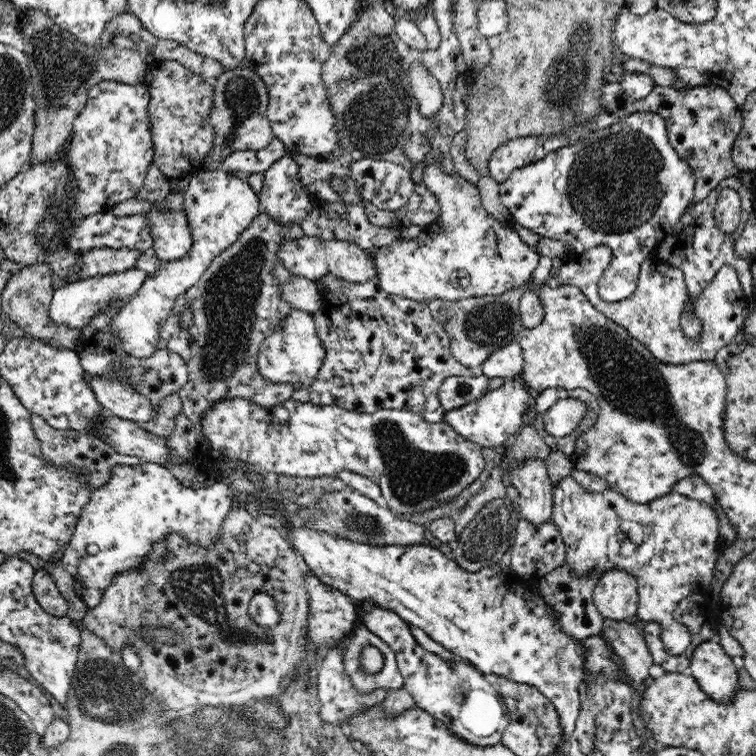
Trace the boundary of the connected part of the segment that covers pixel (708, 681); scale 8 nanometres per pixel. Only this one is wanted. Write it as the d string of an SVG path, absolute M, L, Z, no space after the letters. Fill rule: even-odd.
M717 639L702 642L696 646L687 673L696 679L696 682L703 689L706 696L720 704L726 704L734 700L738 688L741 688L738 680L738 664L733 658L719 645Z

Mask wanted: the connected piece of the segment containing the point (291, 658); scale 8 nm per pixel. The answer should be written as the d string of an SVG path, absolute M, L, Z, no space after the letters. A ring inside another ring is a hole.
M234 509L224 519L217 541L207 547L200 547L174 533L158 539L151 548L141 560L141 569L120 571L115 576L97 606L88 609L82 626L116 651L121 652L126 645L138 649L141 685L160 701L170 717L184 708L192 714L204 706L228 708L235 704L240 707L256 698L277 695L286 676L300 664L306 651L310 612L304 572L298 567L298 556L283 533L274 525L270 527L258 523L246 510ZM260 592L267 592L275 600L279 612L279 623L275 627L256 625L249 615L250 601ZM158 625L180 630L182 643L172 648L170 645L160 647L157 642L145 644L139 628Z

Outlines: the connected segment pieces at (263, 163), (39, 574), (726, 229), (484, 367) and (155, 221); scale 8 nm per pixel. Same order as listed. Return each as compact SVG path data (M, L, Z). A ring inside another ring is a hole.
M274 138L266 148L252 151L236 151L228 155L221 166L229 168L230 172L248 172L248 174L260 174L280 157L288 154L285 144Z
M37 570L33 576L33 593L39 605L48 614L66 617L68 603L55 586L55 580L47 574L47 570Z
M720 188L714 206L714 222L716 227L728 236L736 231L741 220L741 198L732 189Z
M517 341L493 352L480 367L480 373L490 378L519 378L524 366L523 350Z
M152 210L146 212L154 240L155 256L164 263L188 255L193 246L188 219L182 210Z

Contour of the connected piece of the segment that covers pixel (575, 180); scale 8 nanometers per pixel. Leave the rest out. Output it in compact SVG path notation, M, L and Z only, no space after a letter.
M644 111L639 113L632 113L619 119L615 124L608 129L598 129L590 131L587 136L580 139L574 144L559 148L554 152L549 152L544 158L527 164L526 166L517 168L510 173L510 176L499 183L499 193L502 206L508 210L512 216L514 223L528 228L528 230L538 234L540 237L550 238L553 240L560 240L569 243L578 253L590 250L601 245L608 246L612 249L612 262L603 273L603 276L598 282L599 294L605 302L619 302L632 296L636 291L638 276L640 276L640 268L642 264L652 258L654 252L657 250L659 243L670 236L670 232L674 229L674 225L678 219L686 212L695 191L695 176L692 167L688 165L684 159L673 149L669 142L667 135L666 121L662 115L656 112Z

